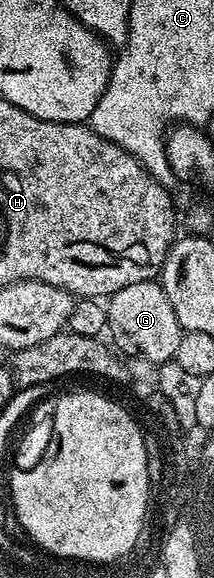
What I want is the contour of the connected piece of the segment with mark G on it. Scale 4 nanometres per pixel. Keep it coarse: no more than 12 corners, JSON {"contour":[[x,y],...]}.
{"contour":[[160,282],[108,296],[108,334],[126,356],[173,359],[183,332]]}

